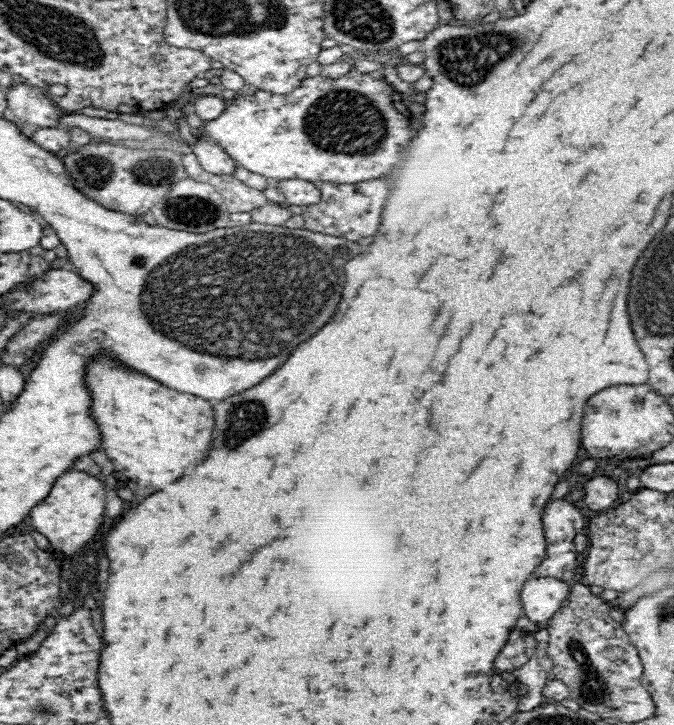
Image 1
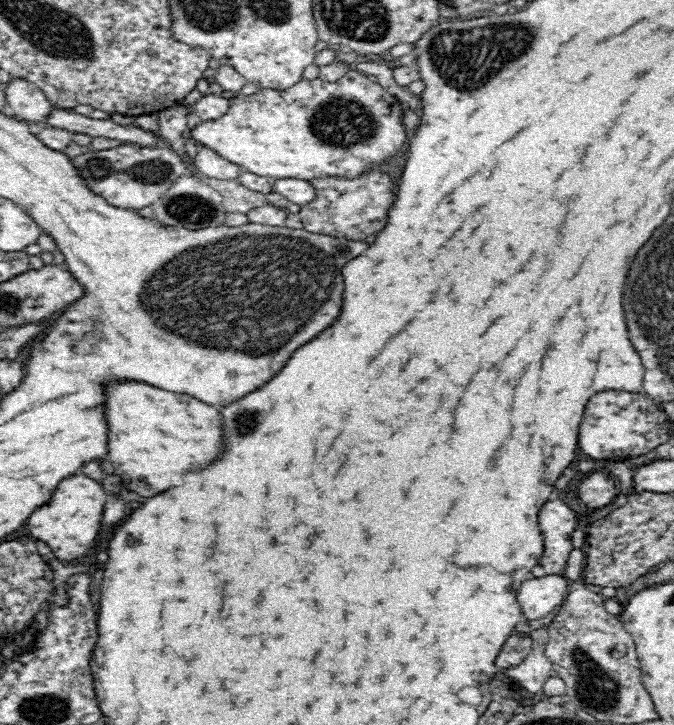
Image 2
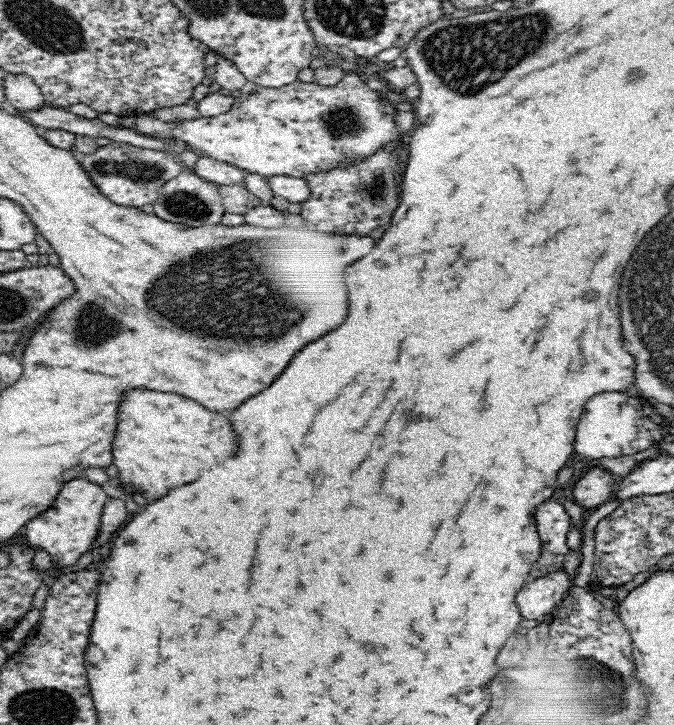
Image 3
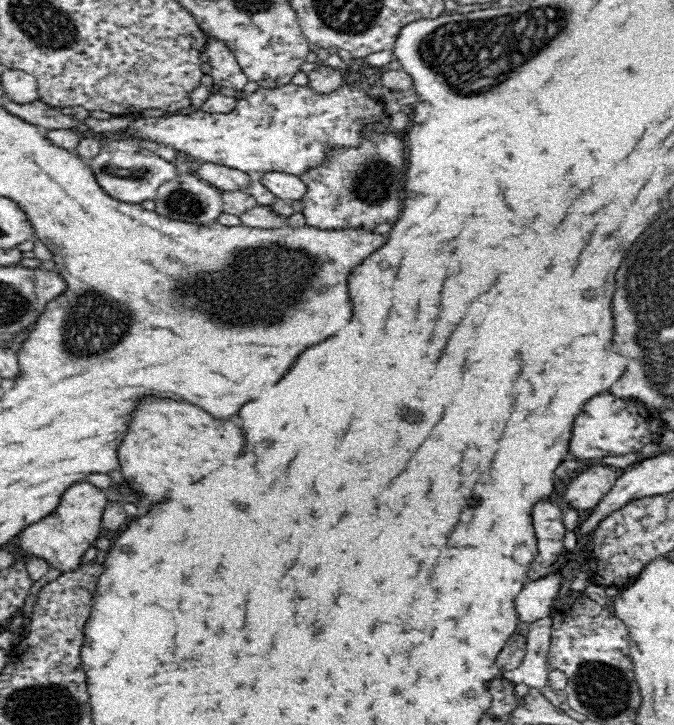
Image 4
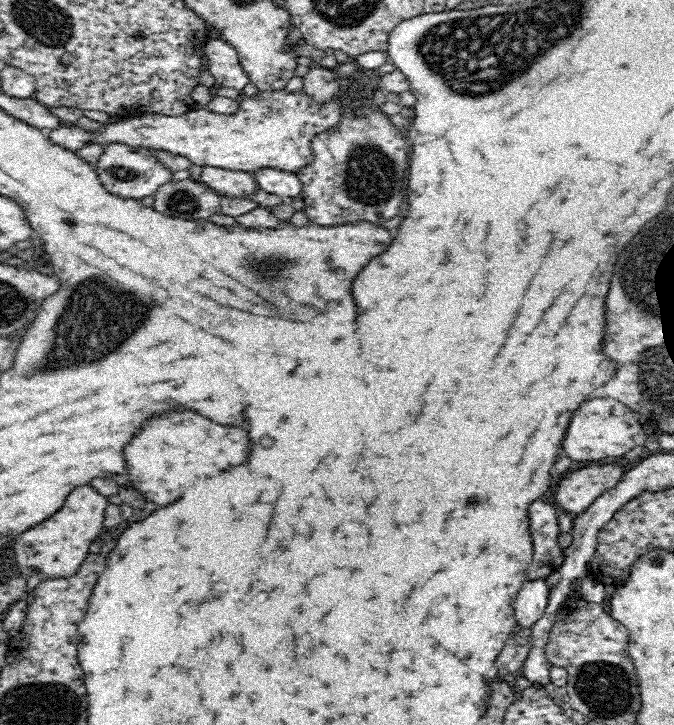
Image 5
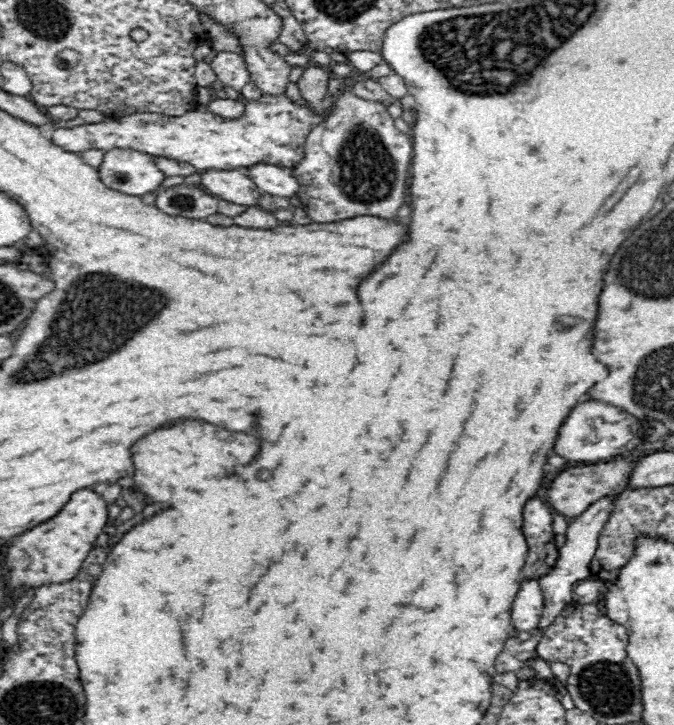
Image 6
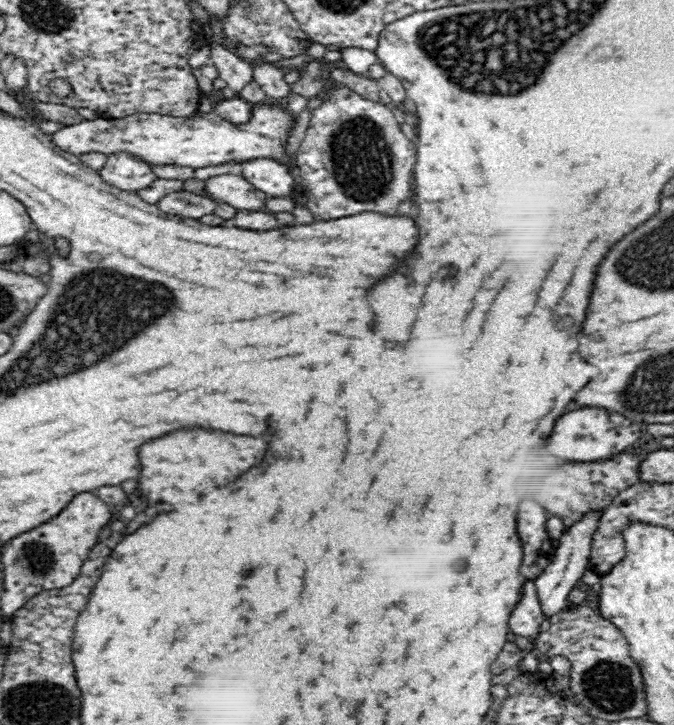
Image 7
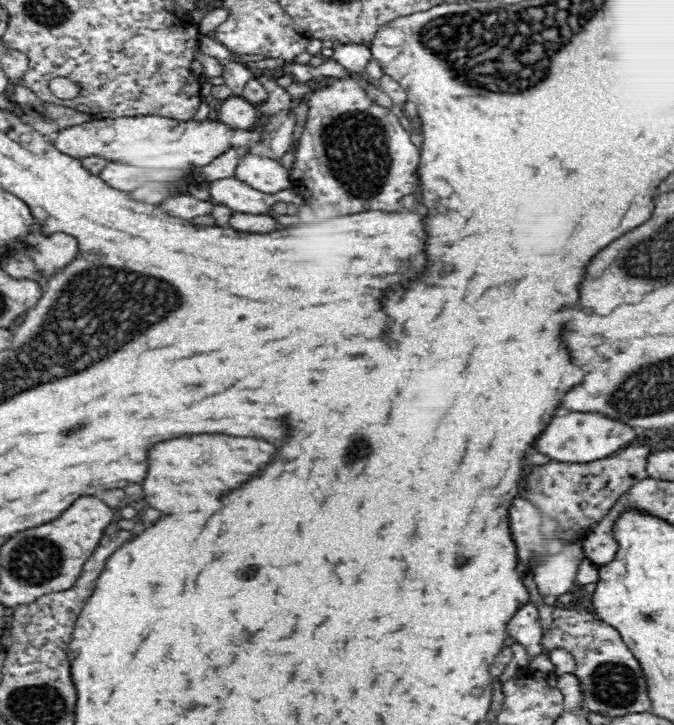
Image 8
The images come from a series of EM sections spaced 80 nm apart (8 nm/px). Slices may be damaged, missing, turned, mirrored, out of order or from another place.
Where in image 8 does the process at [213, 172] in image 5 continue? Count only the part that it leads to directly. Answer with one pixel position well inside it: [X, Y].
[234, 193]

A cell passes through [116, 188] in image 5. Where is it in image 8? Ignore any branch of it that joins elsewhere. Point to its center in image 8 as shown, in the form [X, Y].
[124, 178]

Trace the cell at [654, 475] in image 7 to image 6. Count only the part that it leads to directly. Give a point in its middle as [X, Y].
[660, 469]

